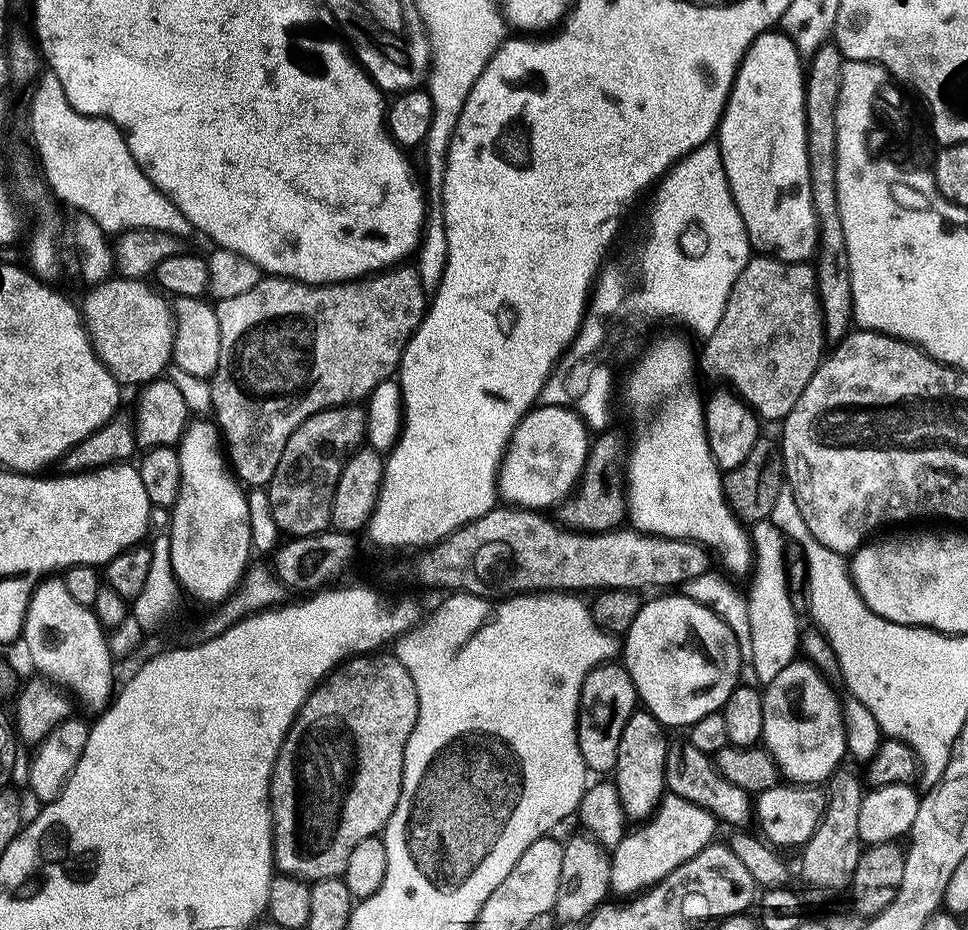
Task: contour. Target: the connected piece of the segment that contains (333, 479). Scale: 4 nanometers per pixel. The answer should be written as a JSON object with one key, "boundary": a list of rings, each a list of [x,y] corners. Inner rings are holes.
{"boundary":[[[360,406],[332,408],[313,417],[294,431],[286,443],[277,473],[268,486],[269,508],[277,533],[293,540],[320,536],[333,527],[332,511],[338,482],[349,460],[365,447],[367,411]]]}

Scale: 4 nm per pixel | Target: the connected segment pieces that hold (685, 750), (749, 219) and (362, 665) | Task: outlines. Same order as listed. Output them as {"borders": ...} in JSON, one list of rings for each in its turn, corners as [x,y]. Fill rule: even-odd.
{"borders":[[[[687,742],[673,743],[669,747],[664,783],[671,795],[702,806],[707,812],[712,813],[717,821],[744,824],[747,820],[749,823],[753,815],[754,800],[750,793],[731,784],[720,773],[717,761],[713,757],[702,754],[702,750],[694,750],[694,746]]],[[[767,28],[746,46],[736,63],[724,108],[716,125],[715,151],[720,154],[720,169],[724,189],[746,222],[748,237],[757,253],[773,257],[787,264],[807,264],[821,247],[818,214],[815,212],[815,189],[810,165],[810,138],[815,134],[812,111],[808,101],[808,68],[803,45],[789,28]]],[[[384,655],[358,656],[349,660],[348,663],[340,665],[302,706],[302,710],[296,715],[296,720],[292,724],[292,729],[288,732],[288,737],[284,739],[284,745],[278,754],[272,775],[272,835],[276,841],[274,864],[283,875],[299,876],[300,879],[309,882],[335,880],[343,877],[354,850],[358,850],[358,846],[362,846],[362,842],[377,839],[383,833],[402,798],[406,746],[410,742],[410,734],[414,734],[414,726],[418,726],[420,717],[418,686],[414,682],[410,670],[406,670],[406,666],[402,666],[402,662],[397,660],[395,655]]]]}

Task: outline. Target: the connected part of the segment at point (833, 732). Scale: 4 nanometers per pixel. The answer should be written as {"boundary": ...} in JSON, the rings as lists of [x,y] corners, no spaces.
{"boundary":[[[797,662],[786,666],[774,682],[770,682],[763,689],[764,713],[766,726],[764,727],[763,747],[768,749],[776,765],[780,767],[781,777],[796,786],[824,786],[842,768],[844,759],[849,759],[847,744],[847,726],[840,728],[824,728],[824,692],[834,686],[827,675],[820,672],[813,664]]]}

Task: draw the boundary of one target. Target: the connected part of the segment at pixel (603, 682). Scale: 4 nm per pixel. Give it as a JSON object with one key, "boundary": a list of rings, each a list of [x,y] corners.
{"boundary":[[[609,662],[595,668],[588,675],[580,694],[580,725],[576,730],[582,758],[589,773],[615,773],[618,742],[622,742],[622,730],[626,728],[626,722],[636,711],[638,711],[636,687],[625,667],[616,662]]]}

